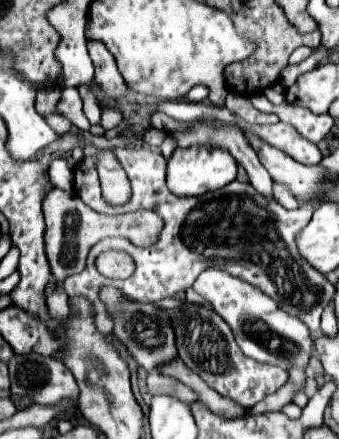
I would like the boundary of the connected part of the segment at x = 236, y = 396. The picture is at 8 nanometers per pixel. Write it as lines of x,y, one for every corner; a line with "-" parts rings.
185,302
179,310
179,314
173,314
173,328
177,336
177,350
179,358
191,368
195,374
199,374
213,390
217,390
221,396
231,398
233,402
241,404
243,408
251,408
257,402
261,402
265,396
279,390
289,374
281,368
259,364
239,352
239,346
235,344
231,328
227,328
227,322
215,314
209,308

